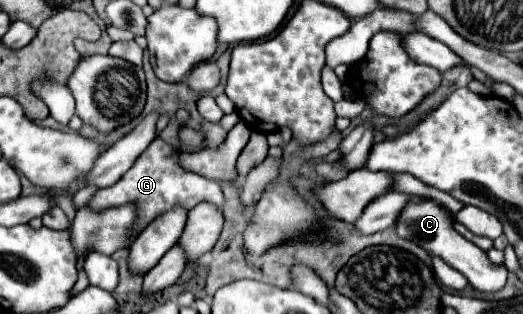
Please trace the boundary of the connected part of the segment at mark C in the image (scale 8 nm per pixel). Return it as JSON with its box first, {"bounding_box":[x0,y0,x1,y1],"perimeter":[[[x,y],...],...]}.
{"bounding_box":[395,198,507,292],"perimeter":[[[413,198],[401,210],[401,214],[395,222],[395,232],[397,232],[397,236],[421,246],[429,256],[437,256],[437,258],[445,260],[449,266],[457,268],[469,280],[469,284],[473,288],[483,290],[483,292],[497,292],[499,288],[503,288],[507,282],[507,268],[493,266],[486,252],[455,232],[453,222],[455,222],[453,214],[447,208],[443,208],[439,202],[435,202],[431,198]]]}

